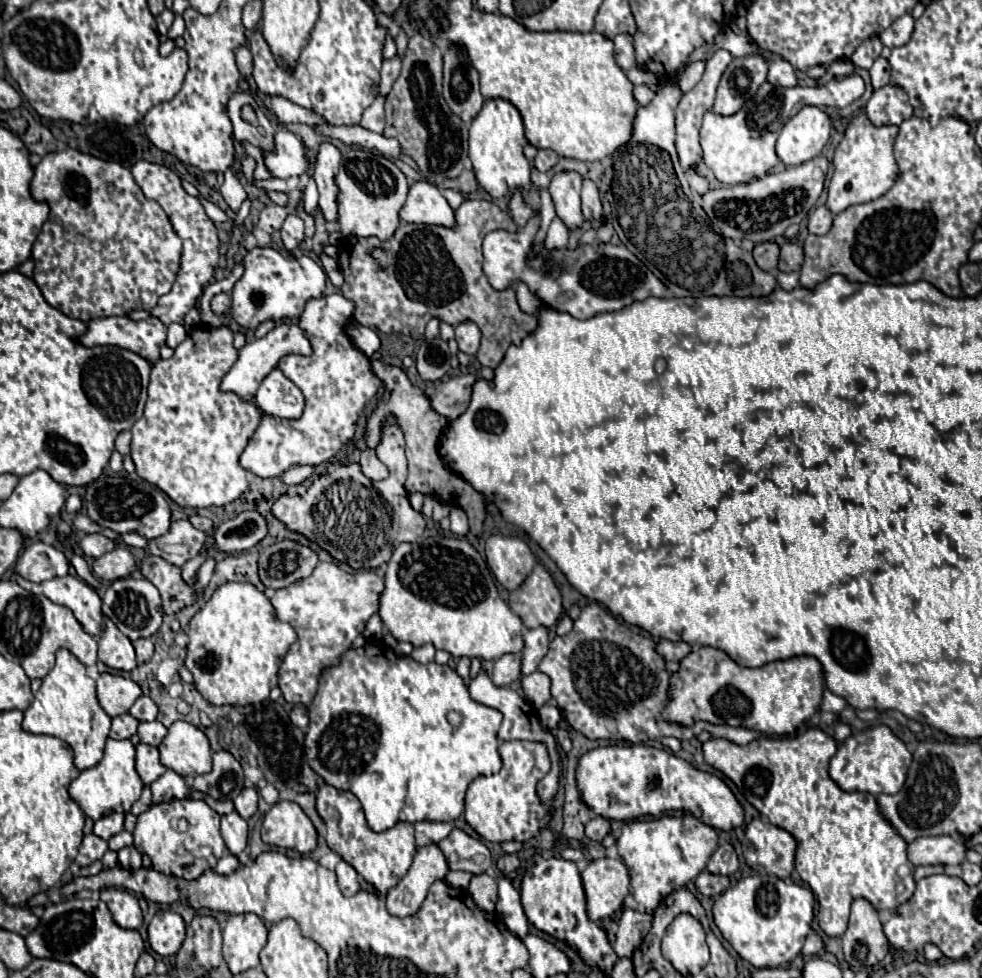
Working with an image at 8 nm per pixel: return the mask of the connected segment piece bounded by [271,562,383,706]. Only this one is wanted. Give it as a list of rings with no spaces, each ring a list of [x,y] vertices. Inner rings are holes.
[[[321,562],[311,576],[275,592],[271,604],[277,618],[289,622],[297,632],[297,640],[289,646],[279,668],[279,688],[289,704],[311,704],[321,672],[337,664],[351,642],[365,630],[369,618],[377,612],[381,590],[383,578],[375,572],[347,574],[337,564]]]

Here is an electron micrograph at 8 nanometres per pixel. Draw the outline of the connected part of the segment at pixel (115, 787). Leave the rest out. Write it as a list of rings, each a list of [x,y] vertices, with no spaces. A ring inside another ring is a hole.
[[[111,738],[105,744],[105,754],[101,762],[93,768],[81,770],[79,776],[69,786],[71,798],[79,804],[85,816],[93,820],[99,820],[109,812],[123,812],[123,814],[129,812],[131,804],[139,800],[141,790],[143,782],[135,770],[135,746],[131,744],[131,740],[111,740]]]

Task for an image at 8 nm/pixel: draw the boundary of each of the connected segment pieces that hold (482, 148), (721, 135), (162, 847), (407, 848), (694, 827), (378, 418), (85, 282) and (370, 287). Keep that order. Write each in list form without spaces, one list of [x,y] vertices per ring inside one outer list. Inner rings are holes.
[[[491,98],[483,102],[481,112],[471,120],[469,126],[469,158],[473,162],[477,182],[493,196],[503,198],[511,190],[529,184],[531,166],[523,156],[523,120],[519,110],[503,98]]]
[[[857,74],[835,78],[825,86],[817,86],[817,88],[809,88],[809,86],[781,88],[765,80],[765,84],[761,84],[755,96],[747,100],[743,108],[737,110],[733,116],[721,116],[715,112],[705,114],[703,126],[701,126],[703,160],[709,166],[709,170],[715,174],[715,178],[723,184],[749,182],[757,176],[767,174],[771,168],[777,166],[779,158],[775,154],[775,140],[781,128],[785,126],[785,122],[793,114],[797,114],[805,104],[845,108],[851,102],[855,102],[863,92],[865,92],[865,84]]]
[[[169,800],[153,804],[149,810],[137,816],[137,826],[133,830],[135,848],[151,858],[151,864],[157,872],[165,876],[175,876],[183,880],[197,880],[203,872],[213,870],[217,860],[225,852],[225,842],[219,832],[219,814],[211,810],[203,800]],[[171,820],[185,820],[187,830],[175,832]]]
[[[321,784],[315,792],[315,806],[319,816],[327,826],[327,846],[337,852],[345,862],[349,862],[381,896],[385,896],[409,870],[415,854],[415,836],[413,824],[397,822],[393,828],[385,832],[373,832],[367,826],[363,816],[361,802],[353,792],[337,790],[329,784]]]
[[[671,813],[625,824],[617,836],[617,850],[631,874],[631,894],[637,900],[637,910],[653,914],[669,892],[685,886],[705,870],[709,856],[717,850],[717,832],[693,814]]]
[[[371,360],[373,364],[373,372],[377,372],[377,378],[385,384],[385,392],[389,396],[389,400],[379,400],[377,408],[373,410],[373,414],[368,418],[366,424],[367,446],[374,449],[380,442],[380,426],[385,421],[387,414],[395,414],[397,422],[405,434],[405,454],[407,454],[407,462],[409,462],[409,472],[407,472],[407,480],[405,480],[405,490],[409,494],[413,492],[421,492],[427,496],[437,498],[443,504],[449,506],[459,506],[461,510],[465,510],[467,518],[469,518],[469,526],[473,534],[481,532],[481,524],[485,518],[485,498],[483,494],[479,494],[467,480],[463,480],[461,476],[455,476],[447,466],[443,466],[439,454],[437,454],[437,442],[439,436],[443,432],[443,428],[447,426],[447,418],[437,414],[431,404],[429,398],[409,382],[409,378],[405,376],[405,372],[401,368],[383,364],[381,360]]]
[[[75,148],[49,152],[35,166],[31,194],[35,200],[45,200],[49,204],[49,218],[33,244],[33,280],[53,308],[69,318],[87,322],[97,316],[125,316],[131,310],[151,310],[157,298],[169,292],[179,270],[181,240],[173,232],[163,208],[143,196],[131,170]],[[109,182],[119,186],[107,192]]]
[[[469,200],[455,210],[455,226],[427,226],[427,224],[401,224],[389,240],[377,240],[375,236],[359,238],[349,236],[339,244],[339,266],[345,278],[341,286],[343,296],[353,300],[353,318],[369,328],[381,332],[399,332],[411,338],[419,338],[425,332],[425,324],[431,318],[439,318],[451,326],[471,320],[483,332],[483,344],[479,346],[477,360],[483,366],[495,368],[505,350],[511,344],[519,344],[535,326],[537,316],[523,314],[515,300],[515,290],[493,290],[481,270],[483,252],[481,242],[485,232],[511,230],[515,222],[509,212],[503,212],[493,202]],[[373,248],[385,248],[393,252],[395,266],[377,270],[367,268],[369,252]]]

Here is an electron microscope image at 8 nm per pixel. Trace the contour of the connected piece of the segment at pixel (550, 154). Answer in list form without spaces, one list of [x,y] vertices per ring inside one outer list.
[[[539,150],[533,164],[537,166],[539,172],[547,172],[547,170],[551,170],[557,164],[557,160],[559,160],[557,152],[553,152],[553,150]]]

